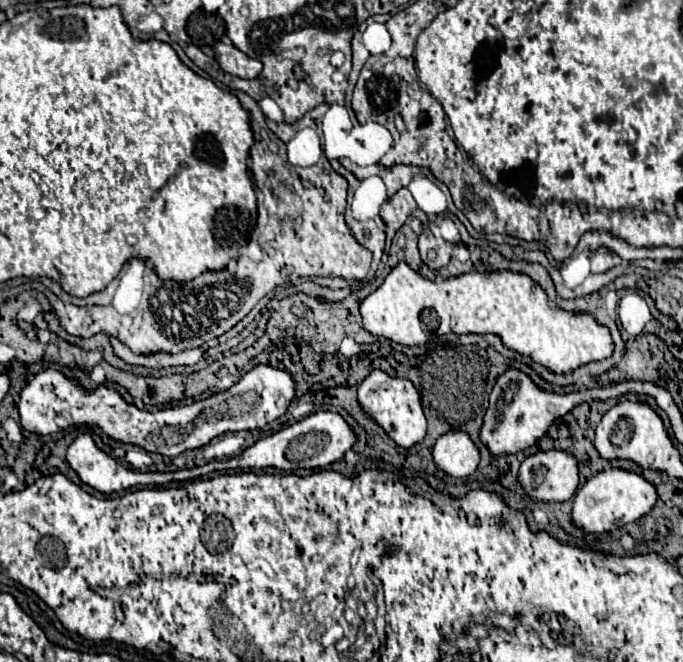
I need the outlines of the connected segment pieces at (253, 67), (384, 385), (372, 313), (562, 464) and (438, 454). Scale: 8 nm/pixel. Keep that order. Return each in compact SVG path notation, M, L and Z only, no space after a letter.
M216 41L212 49L214 49L214 57L218 65L230 75L236 75L242 79L254 79L262 71L262 63L258 59L248 57L230 41Z
M374 369L370 371L370 375L364 377L362 383L358 383L358 401L372 415L372 419L384 427L390 439L394 439L400 447L410 449L412 445L424 439L428 429L426 415L422 411L420 393L416 391L416 387L408 377L396 377L396 375L388 375L382 369Z
M400 261L384 279L384 283L372 291L362 303L360 313L364 319L364 329L382 335L390 341L402 345L422 345L428 341L428 333L434 331L434 317L438 321L436 333L496 333L502 337L502 343L508 349L514 349L522 355L530 355L532 361L542 363L554 373L568 373L576 367L608 359L614 353L614 341L610 329L600 325L590 313L572 313L560 307L550 305L546 291L532 281L526 273L514 273L510 269L496 269L496 271L476 271L476 273L462 273L458 277L430 281L428 277L414 271L406 261Z
M560 449L538 451L522 461L520 483L532 499L568 501L578 489L578 459Z
M448 431L438 437L432 457L438 469L452 477L468 477L480 463L480 451L466 431Z

